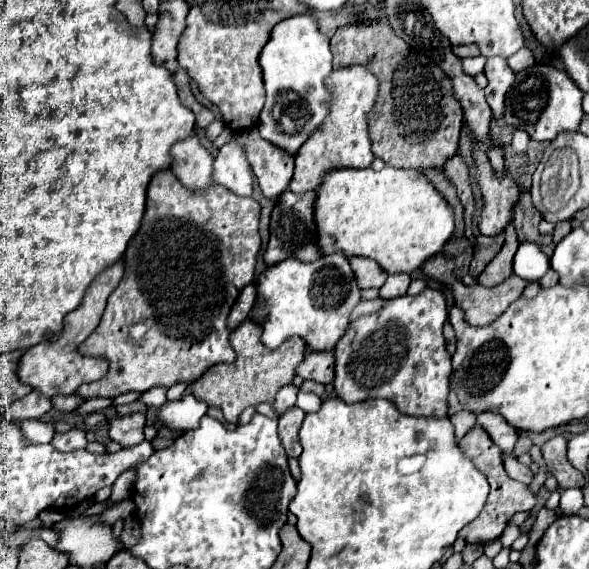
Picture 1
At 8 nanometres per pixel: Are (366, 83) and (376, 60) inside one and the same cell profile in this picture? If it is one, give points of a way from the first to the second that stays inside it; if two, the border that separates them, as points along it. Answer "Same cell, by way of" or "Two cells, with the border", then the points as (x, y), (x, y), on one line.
Two cells, with the border (333, 70), (338, 70), (348, 65), (360, 64), (369, 68), (378, 78), (379, 91), (376, 106), (368, 117), (372, 151), (375, 158)

